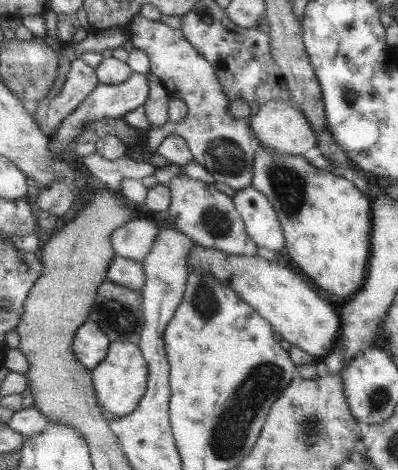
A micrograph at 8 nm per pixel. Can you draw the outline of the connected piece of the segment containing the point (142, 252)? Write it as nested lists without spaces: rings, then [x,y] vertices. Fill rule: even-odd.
[[[135,218],[115,231],[112,237],[116,256],[143,262],[160,234],[160,227],[145,218]]]

